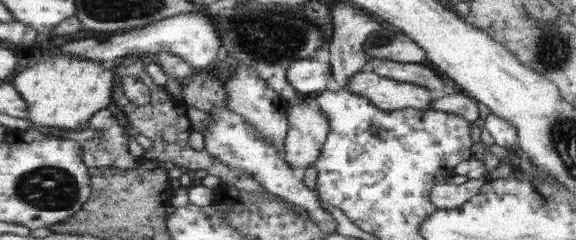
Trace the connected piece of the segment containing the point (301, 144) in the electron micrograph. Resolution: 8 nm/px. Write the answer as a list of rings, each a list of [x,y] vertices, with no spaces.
[[[308,96],[302,104],[287,105],[287,113],[289,132],[286,141],[284,141],[284,146],[286,146],[284,155],[288,164],[290,164],[297,173],[300,173],[307,167],[311,167],[312,163],[316,163],[316,159],[320,157],[320,151],[322,151],[322,147],[324,147],[331,131],[331,121],[329,121],[328,116],[322,112],[322,108],[317,101],[310,100]]]

